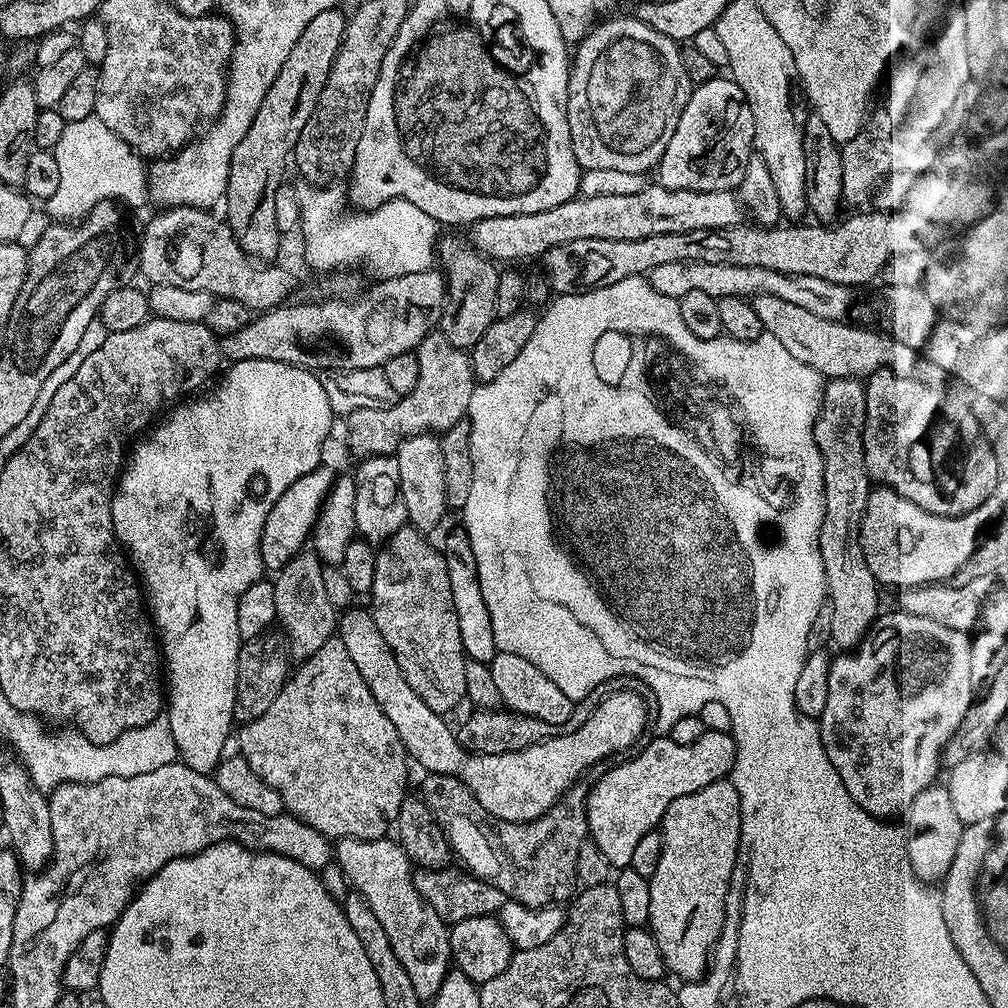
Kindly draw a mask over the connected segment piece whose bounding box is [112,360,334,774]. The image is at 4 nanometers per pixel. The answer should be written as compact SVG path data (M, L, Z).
M237 360L231 367L228 373L227 371L223 373L224 381L209 396L197 395L195 398L177 403L171 409L173 412L169 411L131 449L130 459L121 471L116 492L112 495L112 521L116 538L142 585L146 607L158 633L158 643L162 649L162 664L166 669L166 715L170 722L170 734L174 734L176 755L179 763L190 766L190 770L198 770L205 774L215 773L224 756L226 742L234 732L234 698L238 678L238 654L242 643L238 634L238 598L242 598L242 594L246 594L246 589L254 586L254 582L258 582L265 575L260 543L262 526L266 526L266 514L274 510L274 502L278 502L278 498L282 498L282 494L286 494L286 490L290 490L294 482L298 482L315 468L321 467L320 455L323 454L324 443L332 432L332 419L334 419L330 398L326 398L324 381L315 371L269 360Z

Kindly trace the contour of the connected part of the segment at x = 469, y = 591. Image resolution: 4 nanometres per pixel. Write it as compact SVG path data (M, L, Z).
M462 526L452 529L444 544L442 543L444 561L449 575L450 590L453 592L454 610L457 611L458 630L462 636L465 655L474 661L489 665L498 651L494 642L493 626L485 599L482 598L481 582L478 581L478 566L474 550L470 547L468 532Z

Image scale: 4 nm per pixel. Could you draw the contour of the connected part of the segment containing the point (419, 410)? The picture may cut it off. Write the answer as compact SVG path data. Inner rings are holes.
M433 330L414 350L418 358L418 383L410 394L399 397L394 406L389 408L363 408L347 413L348 420L348 444L356 458L365 456L391 456L406 442L408 438L415 436L427 436L429 434L443 434L454 426L454 422L465 419L470 406L470 394L478 383L472 373L472 357L467 351L454 346L438 330Z

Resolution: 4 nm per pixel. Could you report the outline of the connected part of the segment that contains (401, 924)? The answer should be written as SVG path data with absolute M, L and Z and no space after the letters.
M346 838L335 841L334 863L344 871L355 895L362 896L370 910L374 910L374 918L378 918L382 930L386 930L386 938L390 938L390 946L398 962L402 962L402 970L410 974L414 994L418 994L422 1002L430 1002L448 977L452 964L450 928L414 890L414 865L404 849L392 838Z

